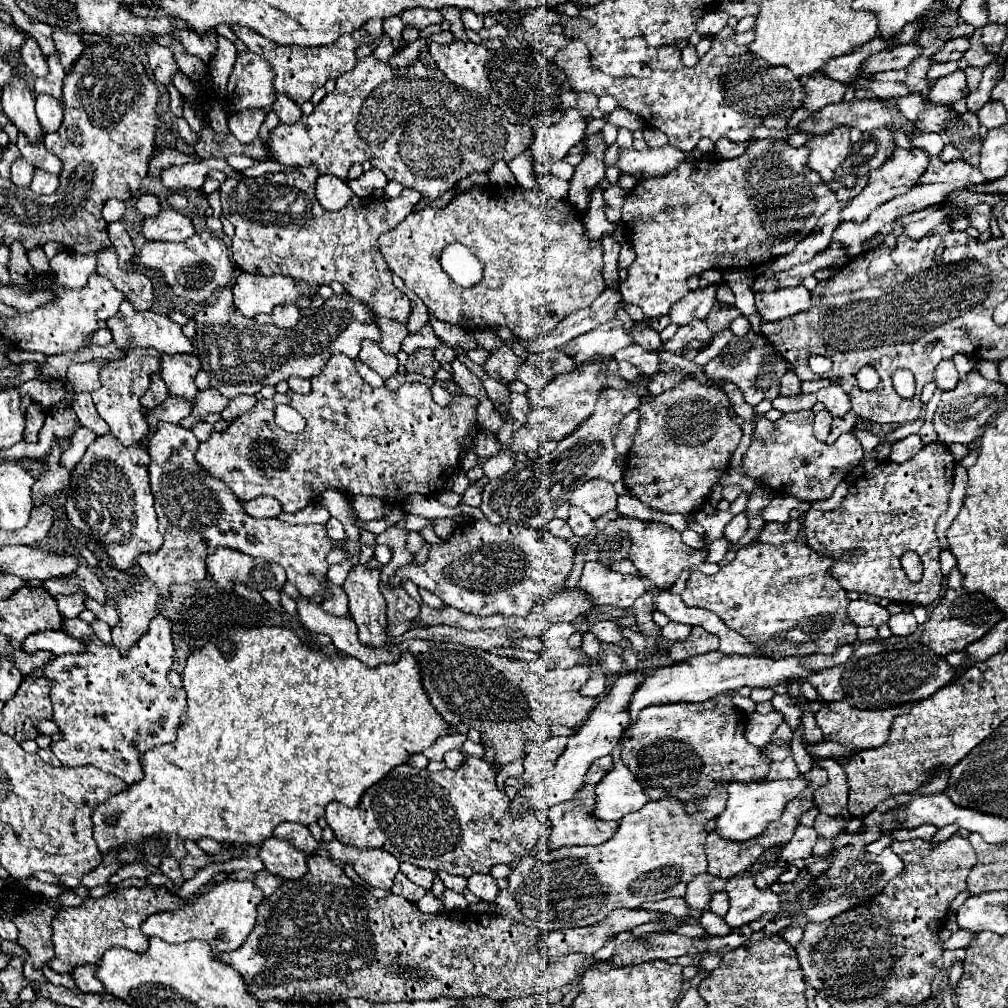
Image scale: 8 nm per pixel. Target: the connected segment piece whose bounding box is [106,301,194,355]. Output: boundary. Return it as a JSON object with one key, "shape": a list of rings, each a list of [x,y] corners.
{"shape":[[[122,301],[120,311],[106,323],[114,335],[114,343],[120,343],[120,347],[128,347],[130,339],[140,335],[140,347],[152,347],[166,355],[194,353],[192,341],[166,315],[158,315],[154,311],[140,315],[128,301]]]}

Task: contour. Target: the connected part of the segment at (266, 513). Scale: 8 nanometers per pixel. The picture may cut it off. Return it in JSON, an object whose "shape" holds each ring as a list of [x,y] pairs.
{"shape":[[[262,495],[262,497],[256,497],[252,501],[246,501],[244,511],[252,513],[256,517],[276,517],[276,515],[284,513],[282,503],[278,499],[274,499],[274,497],[268,497],[268,495]]]}

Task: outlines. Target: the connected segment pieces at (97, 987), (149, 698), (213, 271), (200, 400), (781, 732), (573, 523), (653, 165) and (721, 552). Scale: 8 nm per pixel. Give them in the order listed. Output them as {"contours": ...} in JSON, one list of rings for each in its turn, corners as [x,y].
{"contours":[[[[80,965],[80,967],[76,967],[76,971],[72,971],[76,987],[84,993],[104,995],[106,989],[104,989],[104,983],[98,979],[96,971],[98,971],[98,965]]],[[[158,611],[144,637],[122,657],[116,647],[102,645],[102,641],[94,637],[92,627],[82,619],[76,617],[64,623],[64,633],[86,639],[88,645],[84,653],[58,655],[44,667],[44,675],[54,679],[50,693],[54,723],[64,735],[62,741],[52,743],[50,749],[62,765],[94,765],[132,785],[142,775],[140,755],[176,739],[180,717],[186,711],[186,697],[182,697],[184,689],[172,687],[166,679],[174,655],[170,627],[168,617]]],[[[204,229],[200,233],[194,233],[190,239],[172,243],[172,241],[146,241],[140,249],[140,253],[134,259],[136,265],[142,265],[146,269],[160,269],[166,283],[170,285],[172,293],[192,301],[192,303],[206,303],[208,297],[228,287],[236,277],[236,265],[230,259],[228,247],[222,241],[220,235]]],[[[206,389],[206,391],[200,391],[196,395],[196,403],[192,407],[192,415],[204,419],[210,413],[220,413],[226,405],[228,405],[226,397],[222,397],[220,393],[216,393],[212,389]]],[[[782,723],[782,727],[778,727],[778,729],[774,731],[772,743],[774,743],[774,745],[788,745],[790,741],[792,741],[792,729],[790,729],[786,723]]],[[[572,511],[568,525],[576,537],[586,537],[596,529],[596,523],[588,515],[584,515],[584,511]]],[[[664,145],[660,149],[648,149],[644,153],[636,149],[620,149],[616,167],[624,173],[634,175],[640,181],[646,177],[666,175],[668,171],[674,171],[684,159],[686,155],[670,145]]],[[[718,539],[718,541],[714,541],[714,543],[710,545],[710,549],[708,549],[708,559],[706,559],[706,561],[708,561],[708,563],[720,563],[720,561],[724,559],[728,547],[730,547],[730,541],[728,541],[728,539]]]]}

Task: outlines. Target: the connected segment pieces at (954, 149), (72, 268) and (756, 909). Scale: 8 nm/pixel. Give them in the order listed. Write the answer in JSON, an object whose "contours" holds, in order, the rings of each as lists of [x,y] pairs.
{"contours":[[[[926,107],[916,119],[916,128],[940,134],[944,141],[944,149],[938,155],[940,161],[964,159],[972,167],[978,165],[982,141],[978,135],[980,125],[974,113],[956,115],[952,107]]],[[[64,250],[50,260],[48,275],[69,289],[80,289],[86,287],[94,271],[96,271],[96,257],[92,253],[80,255]]],[[[732,877],[726,893],[730,897],[730,909],[724,919],[732,929],[740,929],[760,915],[780,911],[780,897],[770,889],[758,889],[752,877]]]]}

